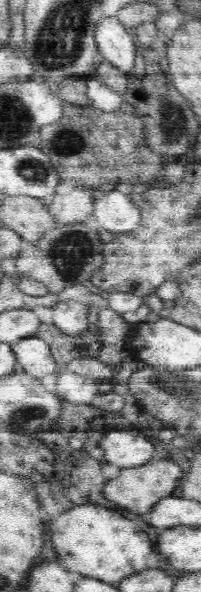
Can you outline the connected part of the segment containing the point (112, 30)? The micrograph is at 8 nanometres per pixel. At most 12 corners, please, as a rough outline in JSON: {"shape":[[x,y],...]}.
{"shape":[[117,17],[94,25],[99,59],[134,74],[133,37]]}

